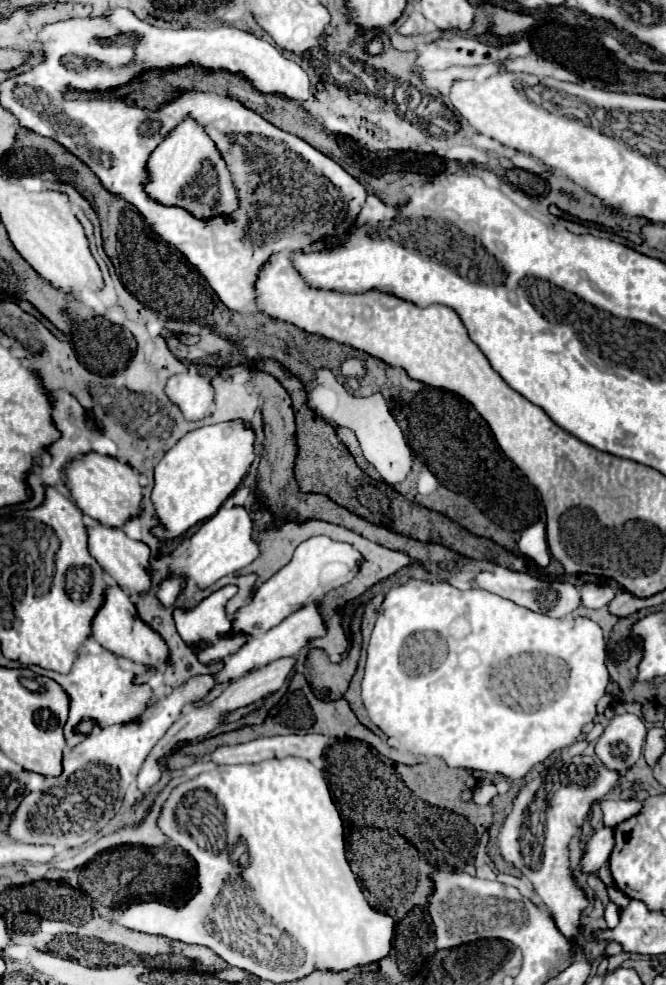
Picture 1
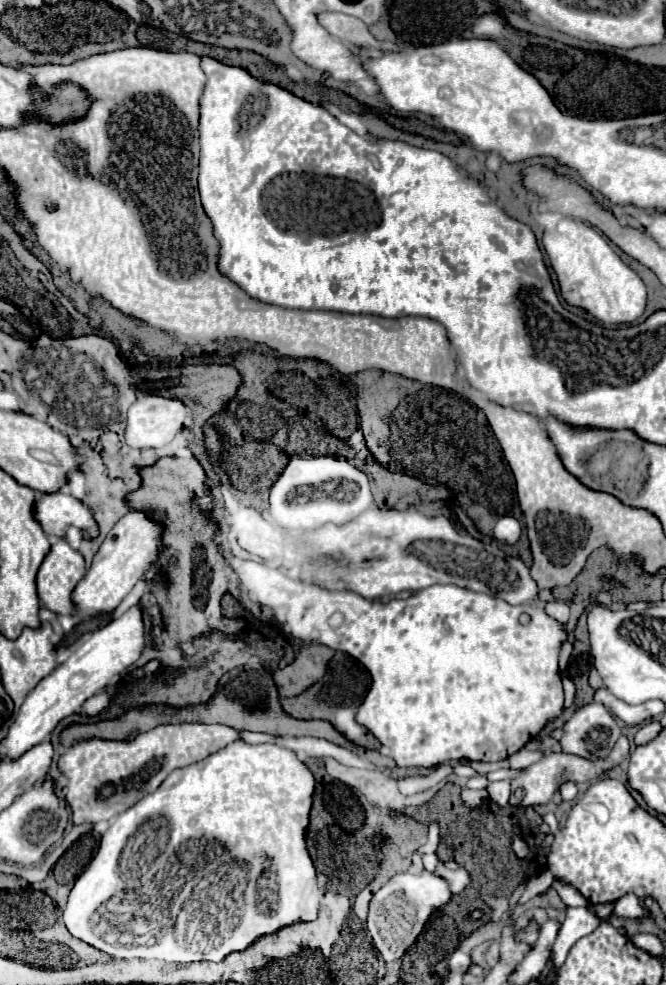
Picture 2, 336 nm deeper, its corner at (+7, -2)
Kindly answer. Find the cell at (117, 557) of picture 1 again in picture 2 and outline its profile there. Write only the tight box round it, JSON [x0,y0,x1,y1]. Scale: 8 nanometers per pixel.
[37,492,99,538]

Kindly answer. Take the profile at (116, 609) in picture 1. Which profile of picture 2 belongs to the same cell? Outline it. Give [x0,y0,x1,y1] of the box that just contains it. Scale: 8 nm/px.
[37,540,87,616]

